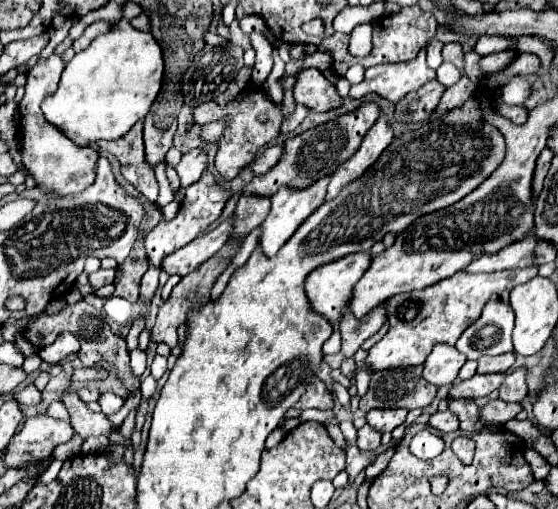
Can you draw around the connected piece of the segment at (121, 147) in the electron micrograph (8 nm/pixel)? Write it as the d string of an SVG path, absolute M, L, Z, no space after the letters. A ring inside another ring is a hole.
M142 122L134 124L134 128L114 140L98 140L98 146L112 152L120 160L122 176L148 200L154 202L158 198L158 182L154 178L154 168L144 158L144 140L142 140Z

